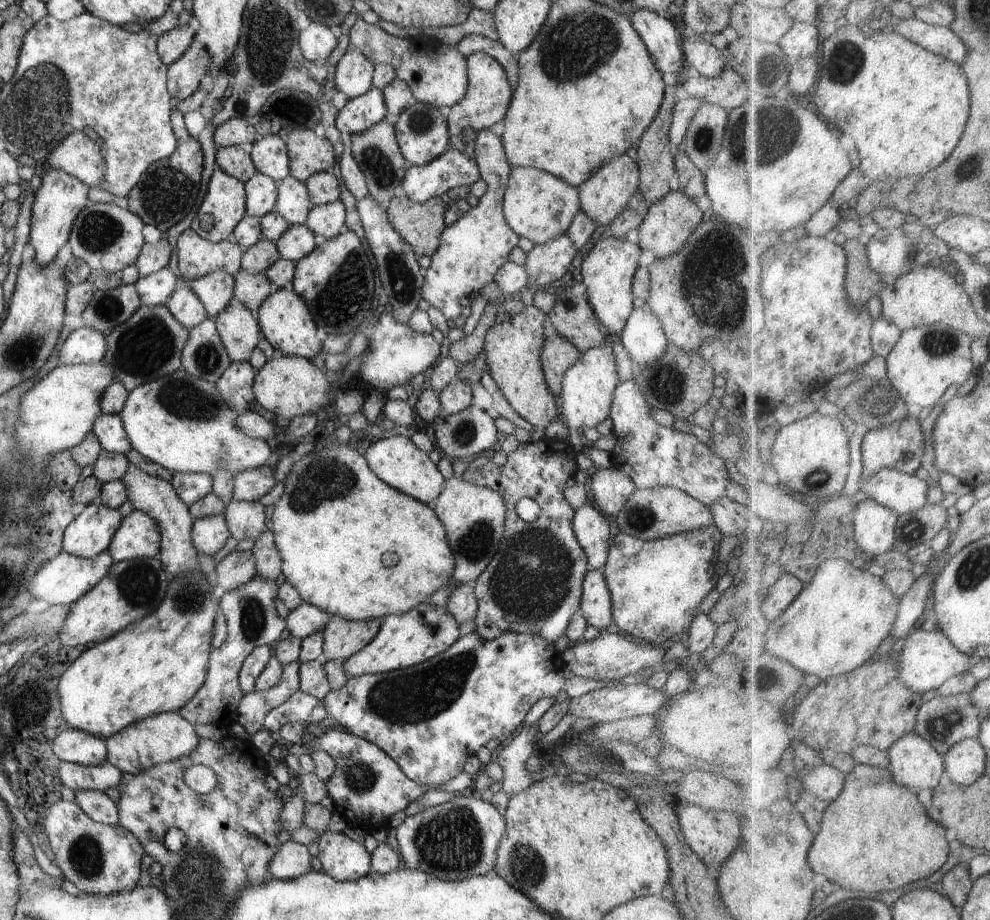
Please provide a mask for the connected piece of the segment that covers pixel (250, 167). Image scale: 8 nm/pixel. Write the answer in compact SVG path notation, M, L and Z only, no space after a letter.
M241 145L217 147L216 164L220 170L243 183L248 182L257 173L248 147Z

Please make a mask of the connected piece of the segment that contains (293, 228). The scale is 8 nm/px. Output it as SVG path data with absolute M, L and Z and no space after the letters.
M294 224L290 225L275 243L281 258L296 263L316 248L319 239L306 224Z

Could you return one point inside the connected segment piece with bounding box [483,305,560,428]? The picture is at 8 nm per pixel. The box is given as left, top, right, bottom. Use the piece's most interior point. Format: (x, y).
(513, 349)

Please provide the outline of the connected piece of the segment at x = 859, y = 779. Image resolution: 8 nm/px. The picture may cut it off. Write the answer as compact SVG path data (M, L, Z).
M859 764L849 774L845 792L830 803L824 812L828 822L824 834L818 838L810 854L810 862L816 872L826 874L832 882L860 892L892 892L922 878L934 877L942 871L951 857L947 826L928 814L918 792L895 781L893 770Z

